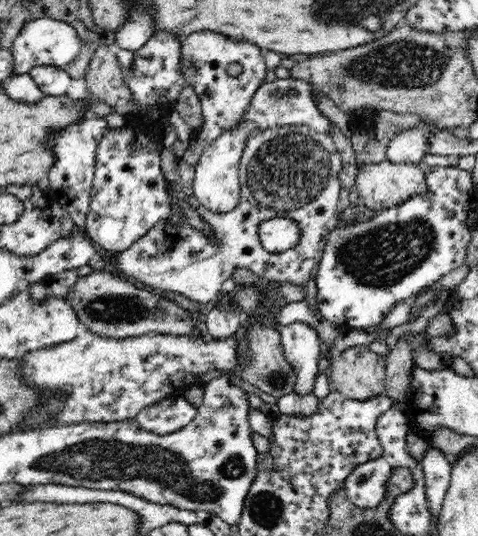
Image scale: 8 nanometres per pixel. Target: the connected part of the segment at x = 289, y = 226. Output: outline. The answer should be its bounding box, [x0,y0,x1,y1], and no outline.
[258,216,301,253]

